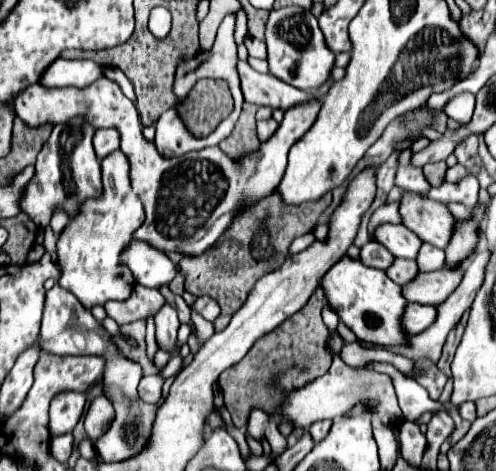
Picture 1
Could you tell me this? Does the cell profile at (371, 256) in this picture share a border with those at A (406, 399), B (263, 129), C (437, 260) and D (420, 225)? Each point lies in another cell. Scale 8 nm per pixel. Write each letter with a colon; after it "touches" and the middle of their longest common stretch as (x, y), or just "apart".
A: apart
B: apart
C: apart
D: apart

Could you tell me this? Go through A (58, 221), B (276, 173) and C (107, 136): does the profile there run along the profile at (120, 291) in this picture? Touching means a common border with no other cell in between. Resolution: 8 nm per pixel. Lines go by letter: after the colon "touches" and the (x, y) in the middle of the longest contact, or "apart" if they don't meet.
A: touches (64, 228)
B: touches (133, 191)
C: touches (110, 152)

